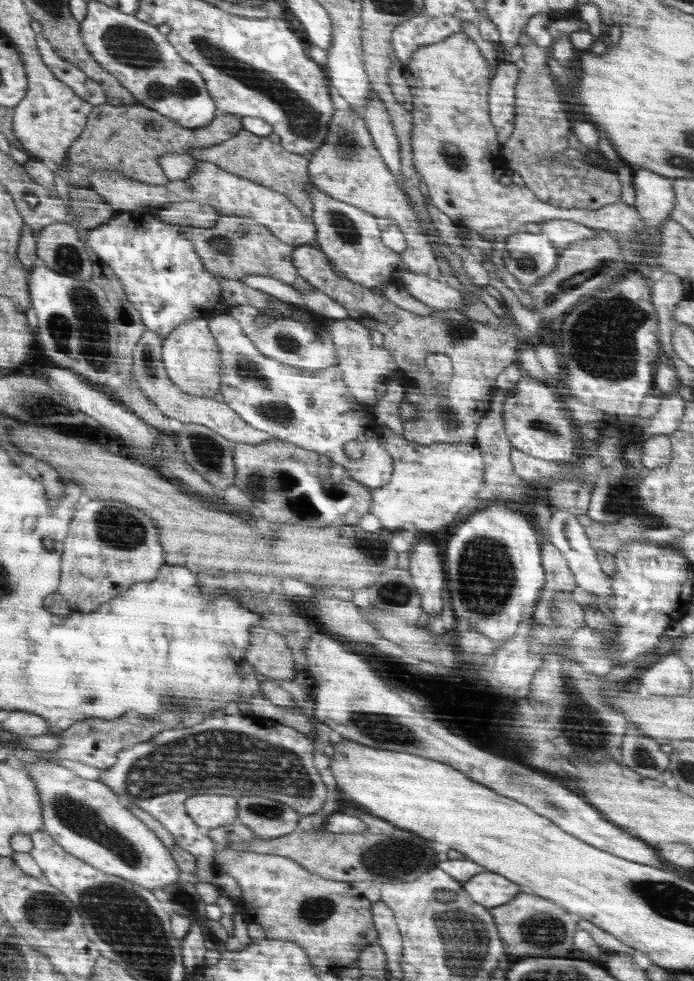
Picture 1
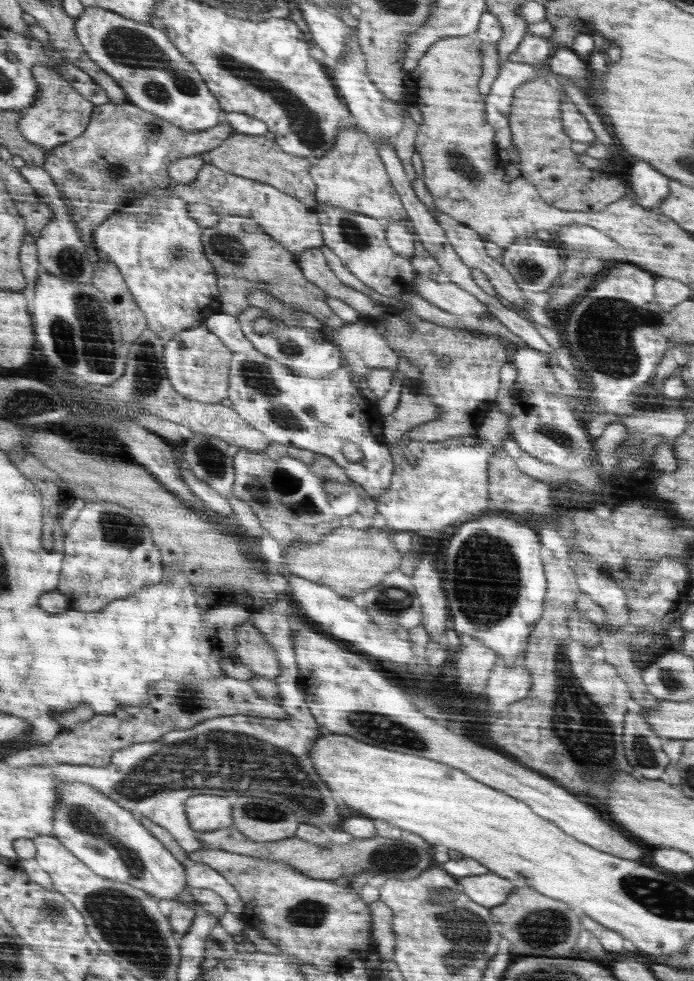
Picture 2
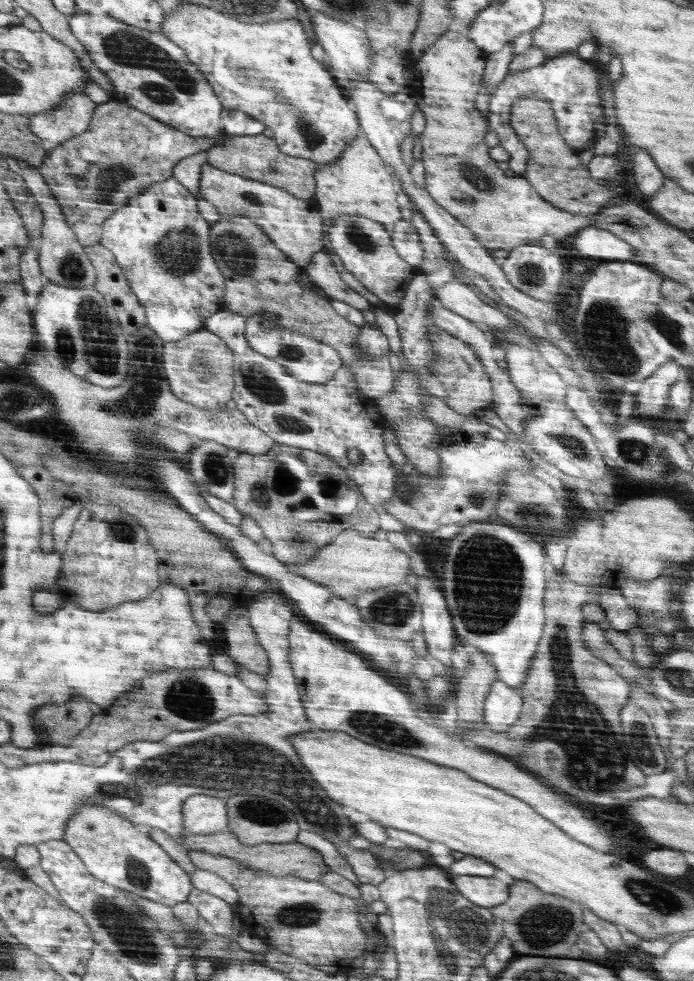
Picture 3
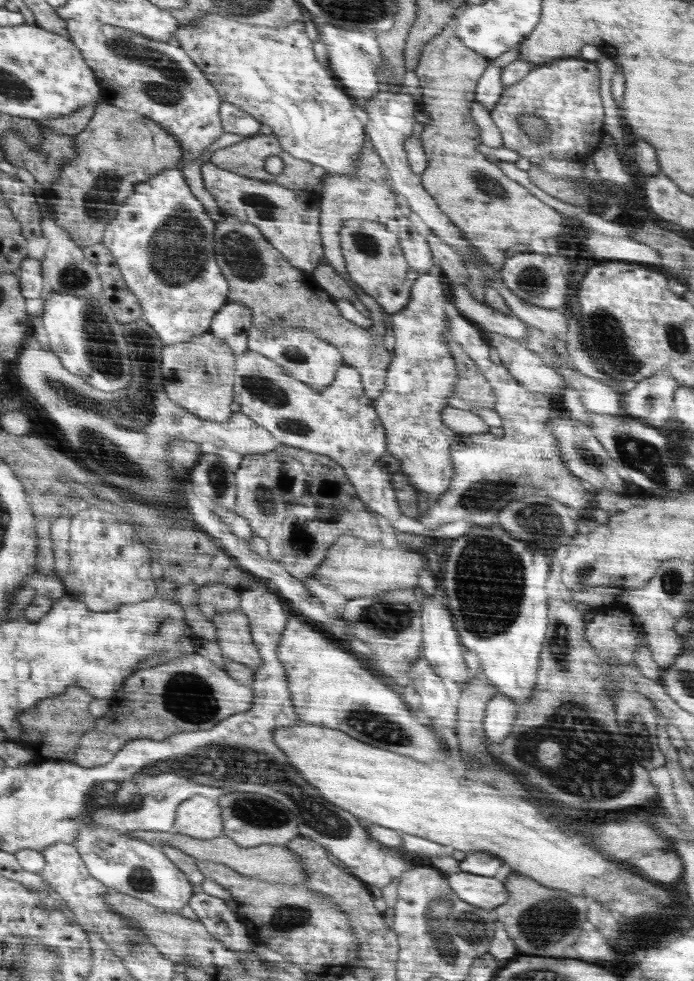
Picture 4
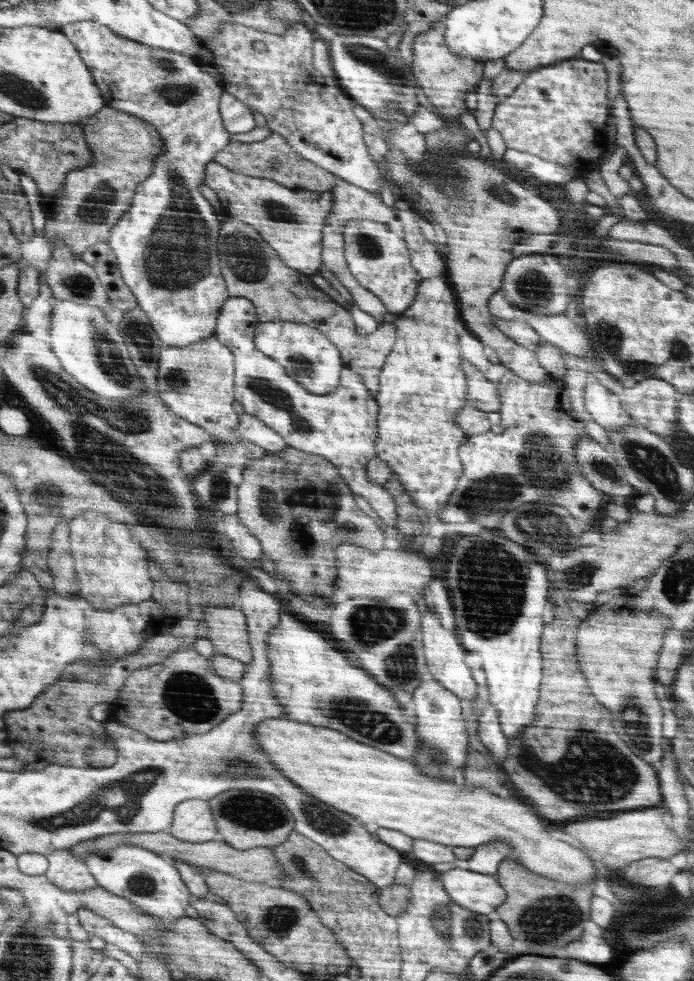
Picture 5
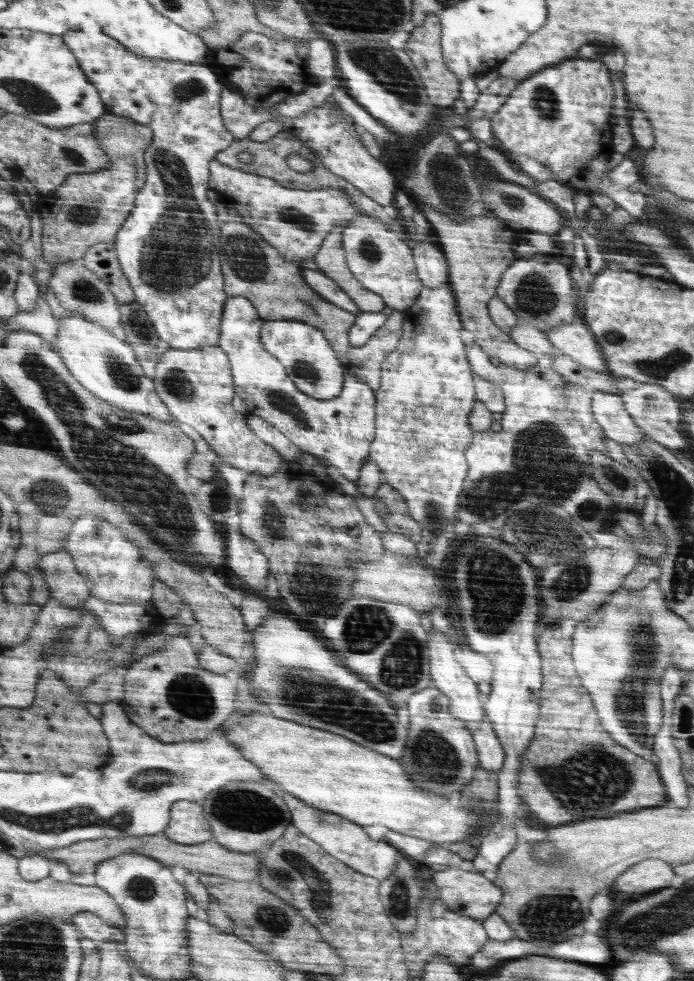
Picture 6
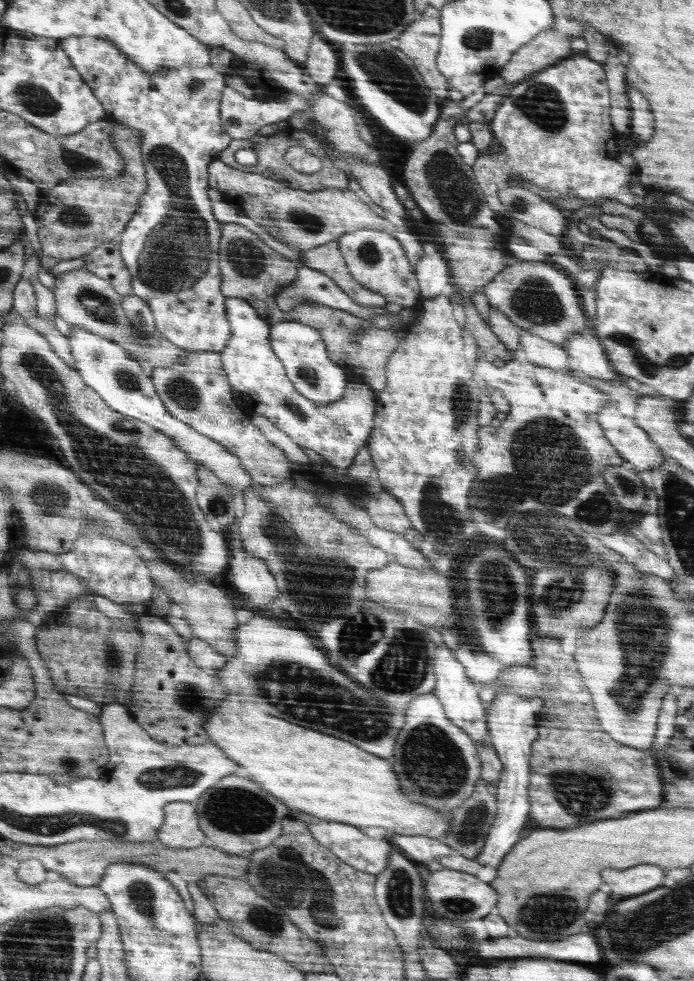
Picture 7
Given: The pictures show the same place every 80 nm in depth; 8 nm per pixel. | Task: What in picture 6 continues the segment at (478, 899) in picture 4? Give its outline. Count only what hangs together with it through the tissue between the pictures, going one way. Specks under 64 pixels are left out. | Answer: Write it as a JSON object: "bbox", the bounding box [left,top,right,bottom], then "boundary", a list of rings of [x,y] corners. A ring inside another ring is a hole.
{"bbox":[430,867,503,918],"boundary":[[[446,867],[430,880],[438,886],[439,898],[448,910],[472,918],[490,917],[503,898],[503,889],[486,875]]]}

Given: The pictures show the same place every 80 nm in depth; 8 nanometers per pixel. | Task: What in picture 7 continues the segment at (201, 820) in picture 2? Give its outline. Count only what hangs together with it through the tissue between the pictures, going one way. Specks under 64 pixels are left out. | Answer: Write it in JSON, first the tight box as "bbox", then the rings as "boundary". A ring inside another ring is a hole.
{"bbox":[157,802,207,849],"boundary":[[[172,802],[163,810],[163,825],[157,833],[157,840],[168,848],[193,849],[204,845],[207,835],[199,826],[198,808],[195,804]]]}

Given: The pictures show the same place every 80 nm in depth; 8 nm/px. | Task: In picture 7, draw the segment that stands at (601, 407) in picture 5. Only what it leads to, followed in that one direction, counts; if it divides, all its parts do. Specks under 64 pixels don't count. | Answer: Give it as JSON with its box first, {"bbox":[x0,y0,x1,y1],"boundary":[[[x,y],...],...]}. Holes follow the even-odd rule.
{"bbox":[599,397,663,474],"boundary":[[[607,397],[607,404],[599,413],[599,422],[611,445],[637,472],[645,474],[651,468],[661,466],[663,452],[649,434],[634,423],[634,418],[622,415],[617,408],[617,402]]]}

